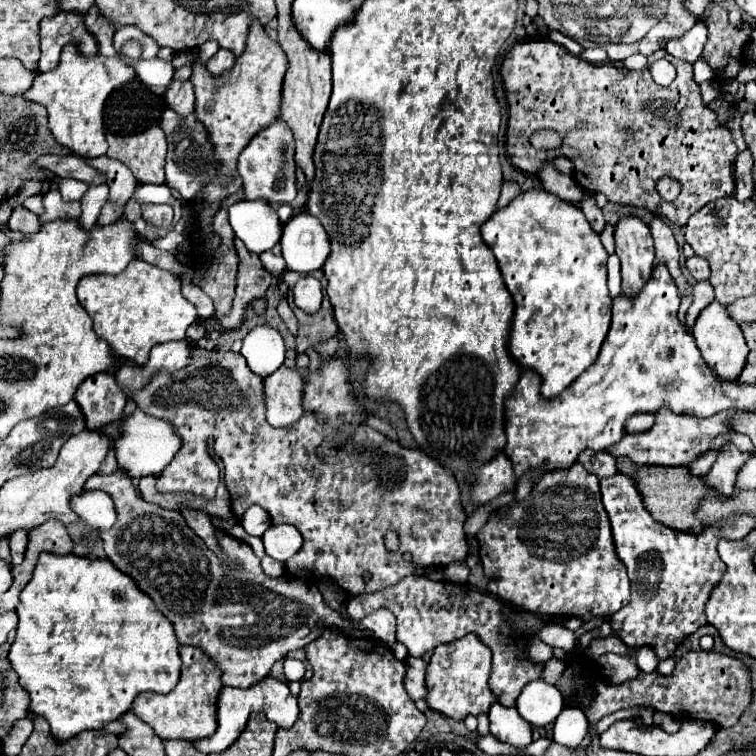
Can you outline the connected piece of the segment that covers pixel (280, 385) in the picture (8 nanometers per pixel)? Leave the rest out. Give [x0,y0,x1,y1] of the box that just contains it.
[265,365,305,427]

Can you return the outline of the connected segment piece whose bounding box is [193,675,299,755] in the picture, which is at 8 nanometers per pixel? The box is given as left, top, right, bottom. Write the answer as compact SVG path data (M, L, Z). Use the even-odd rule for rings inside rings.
M267 675L265 679L261 679L255 687L249 689L237 689L237 687L225 687L219 691L217 697L217 731L211 737L205 737L201 741L195 741L193 745L201 751L201 753L221 753L225 751L245 729L245 723L249 719L251 713L261 711L267 715L269 721L277 723L277 727L291 727L297 721L299 715L299 707L297 707L297 699L293 701L291 693L289 693L289 685L281 683L279 679Z

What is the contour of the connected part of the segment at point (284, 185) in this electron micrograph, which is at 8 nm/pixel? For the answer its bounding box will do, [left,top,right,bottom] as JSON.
[237,121,297,203]

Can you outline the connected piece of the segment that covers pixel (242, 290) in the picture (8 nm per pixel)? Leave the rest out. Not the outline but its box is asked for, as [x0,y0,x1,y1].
[217,237,271,329]

